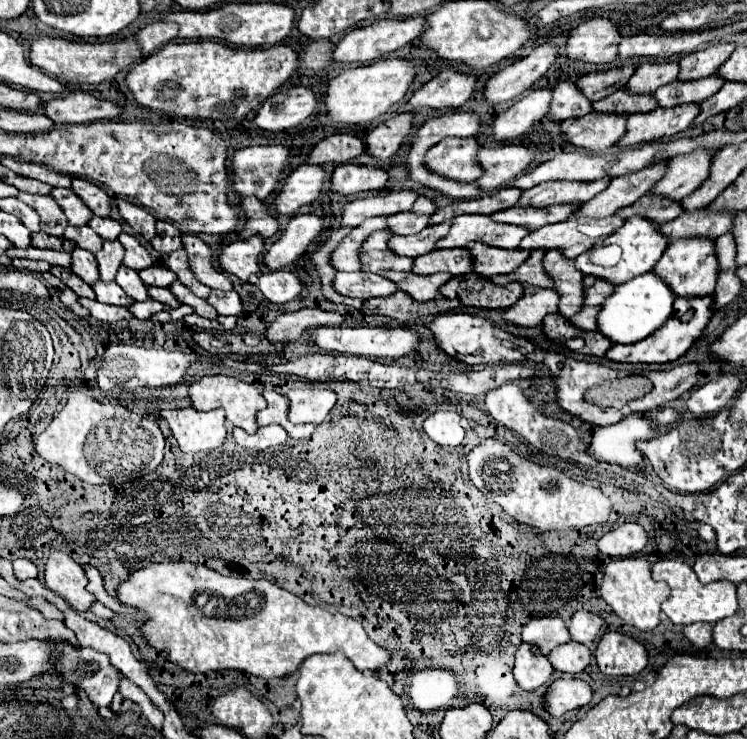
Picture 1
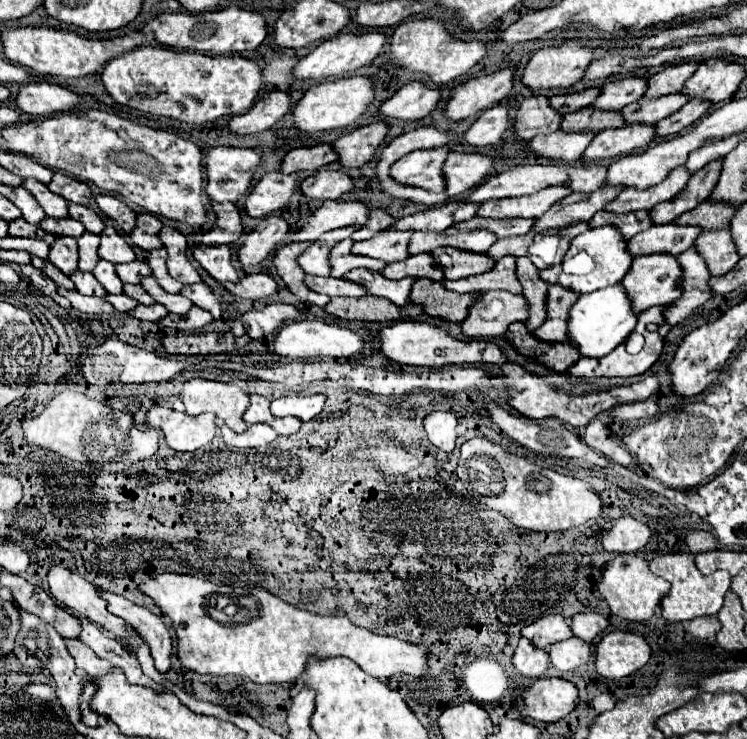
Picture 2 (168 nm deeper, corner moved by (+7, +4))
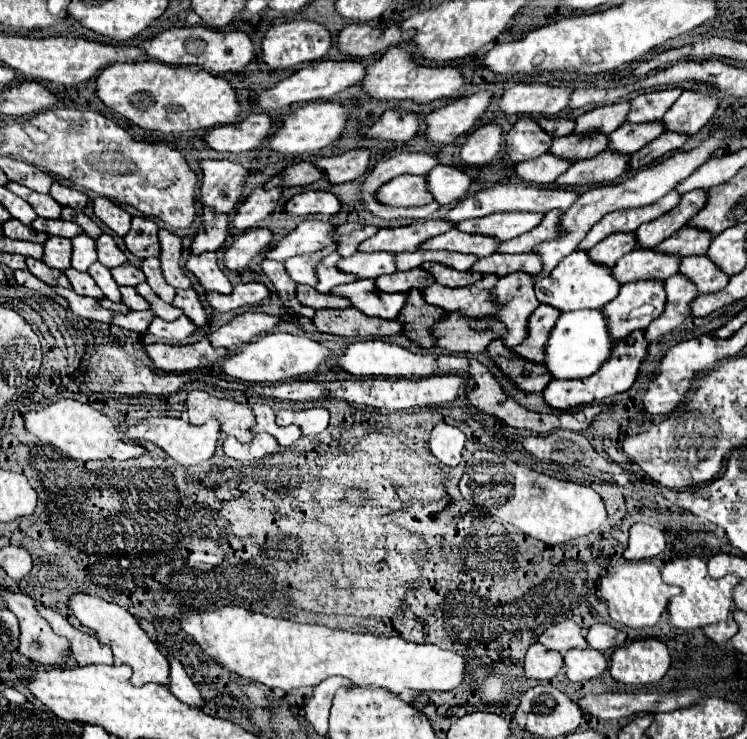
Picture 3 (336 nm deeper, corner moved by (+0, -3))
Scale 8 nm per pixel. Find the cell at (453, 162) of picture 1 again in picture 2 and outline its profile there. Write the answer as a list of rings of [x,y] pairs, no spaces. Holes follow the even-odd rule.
[[[438,147],[438,149],[418,149],[414,153],[408,153],[406,157],[398,159],[390,167],[390,175],[398,183],[416,185],[428,191],[444,191],[442,181],[442,165],[448,157],[450,149]]]

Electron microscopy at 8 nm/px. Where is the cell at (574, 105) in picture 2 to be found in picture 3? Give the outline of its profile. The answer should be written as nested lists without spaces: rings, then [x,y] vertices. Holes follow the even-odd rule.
[[[541,116],[537,120],[537,124],[545,132],[549,132],[549,136],[557,138],[557,136],[569,136],[573,132],[573,124],[575,122],[573,120],[563,120],[563,118],[545,118],[545,116]]]

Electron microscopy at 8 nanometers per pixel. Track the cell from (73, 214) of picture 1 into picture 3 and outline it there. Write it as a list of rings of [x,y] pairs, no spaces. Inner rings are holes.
[[[5,184],[5,188],[9,188],[13,194],[17,194],[19,198],[23,198],[41,218],[59,218],[61,214],[61,204],[57,204],[49,194],[37,194],[25,186],[19,184]]]

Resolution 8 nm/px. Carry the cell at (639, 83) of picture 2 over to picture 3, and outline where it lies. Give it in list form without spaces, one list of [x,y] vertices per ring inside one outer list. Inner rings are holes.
[[[617,102],[609,106],[599,106],[595,110],[589,110],[581,114],[575,120],[575,130],[573,134],[591,134],[591,132],[601,132],[601,134],[611,134],[617,130],[623,122],[625,116],[629,114],[629,102]]]

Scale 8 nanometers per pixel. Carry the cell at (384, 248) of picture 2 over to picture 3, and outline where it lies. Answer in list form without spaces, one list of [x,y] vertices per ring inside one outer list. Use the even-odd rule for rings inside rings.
[[[355,252],[349,258],[341,258],[337,262],[337,268],[341,268],[341,272],[353,274],[361,280],[365,278],[379,278],[383,274],[393,274],[395,272],[395,260],[391,252],[371,252],[371,254],[363,254],[363,252]]]

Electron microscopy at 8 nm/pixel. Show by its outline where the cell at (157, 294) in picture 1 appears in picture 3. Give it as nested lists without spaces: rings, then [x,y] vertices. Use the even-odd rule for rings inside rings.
[[[121,288],[121,302],[129,310],[149,310],[149,304],[145,298],[141,298],[135,288]]]

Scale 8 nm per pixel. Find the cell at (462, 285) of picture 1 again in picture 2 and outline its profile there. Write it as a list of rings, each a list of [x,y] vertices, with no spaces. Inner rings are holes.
[[[418,279],[412,287],[410,301],[422,303],[424,311],[432,317],[442,317],[448,321],[464,321],[468,317],[470,305],[474,305],[478,293],[454,293],[448,291],[440,281]]]

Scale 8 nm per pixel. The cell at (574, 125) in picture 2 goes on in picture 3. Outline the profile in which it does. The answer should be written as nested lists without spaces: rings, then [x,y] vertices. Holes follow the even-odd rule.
[[[571,134],[571,136],[563,136],[563,138],[553,138],[549,152],[563,160],[577,162],[577,160],[593,158],[599,152],[603,152],[605,148],[607,148],[607,136],[603,136],[603,134],[589,134],[589,136]]]

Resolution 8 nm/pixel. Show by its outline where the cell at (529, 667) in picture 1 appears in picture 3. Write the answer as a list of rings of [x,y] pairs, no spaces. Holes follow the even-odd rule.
[[[543,644],[529,646],[525,654],[525,674],[537,680],[551,680],[563,668],[563,654],[545,648]]]

